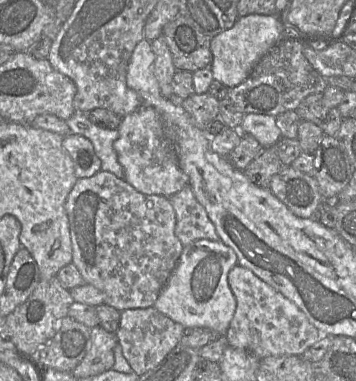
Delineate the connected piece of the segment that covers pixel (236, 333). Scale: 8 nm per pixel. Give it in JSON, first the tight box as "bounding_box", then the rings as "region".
{"bounding_box":[224,264,322,359],"region":[[[237,264],[228,273],[228,283],[236,299],[236,309],[224,335],[228,346],[245,350],[257,359],[269,356],[301,356],[322,338],[292,301],[257,277],[251,270]]]}

